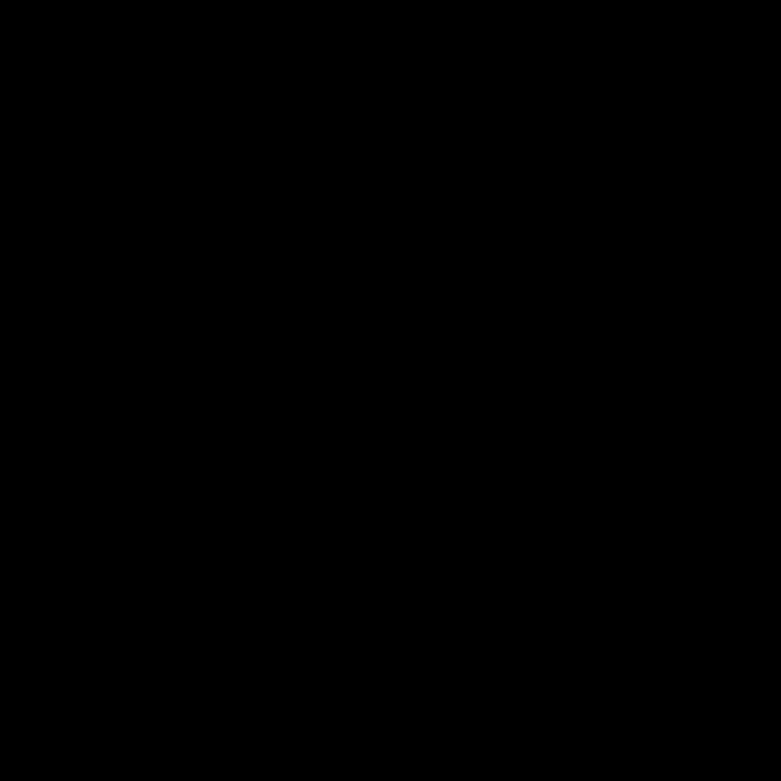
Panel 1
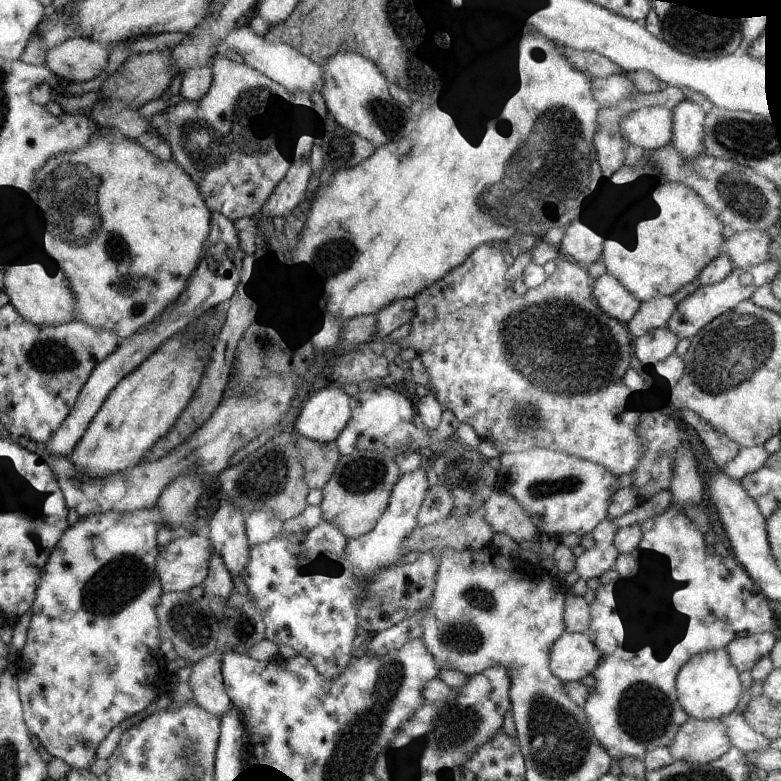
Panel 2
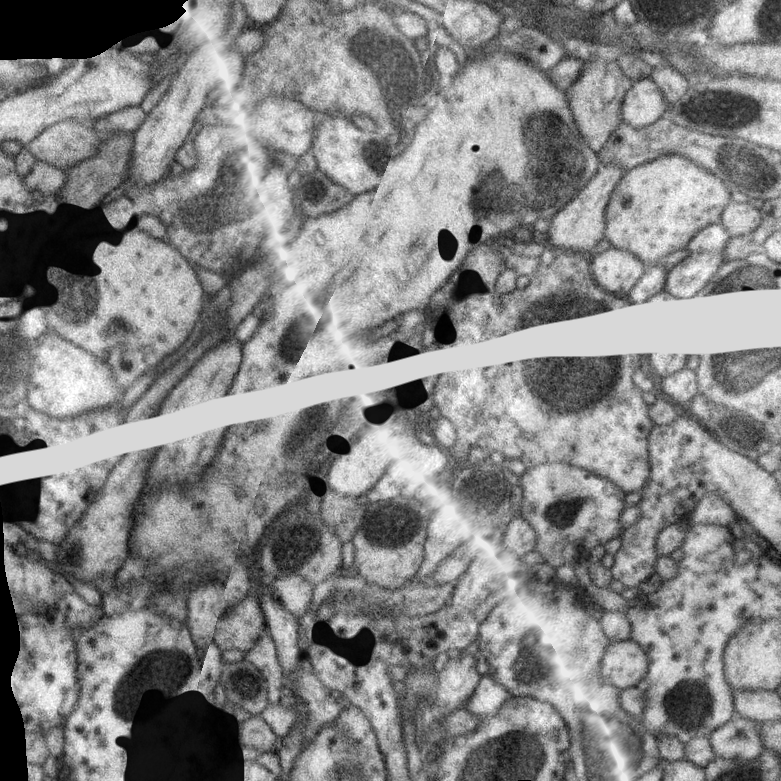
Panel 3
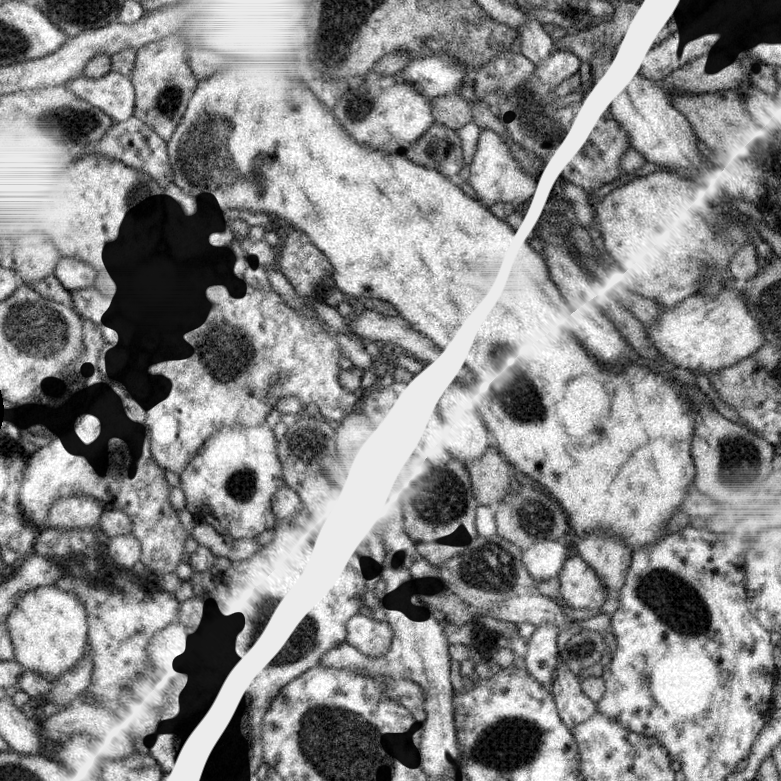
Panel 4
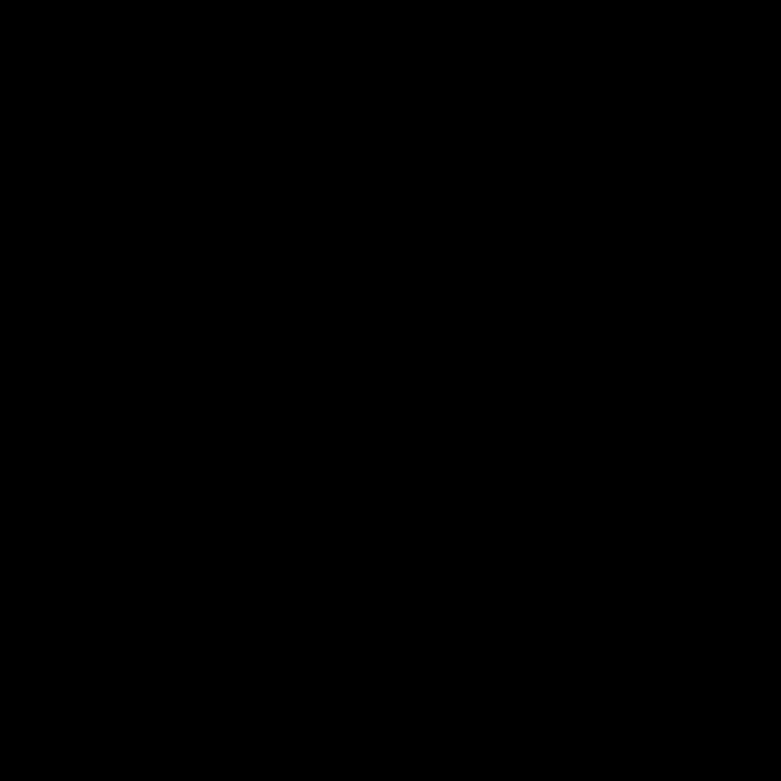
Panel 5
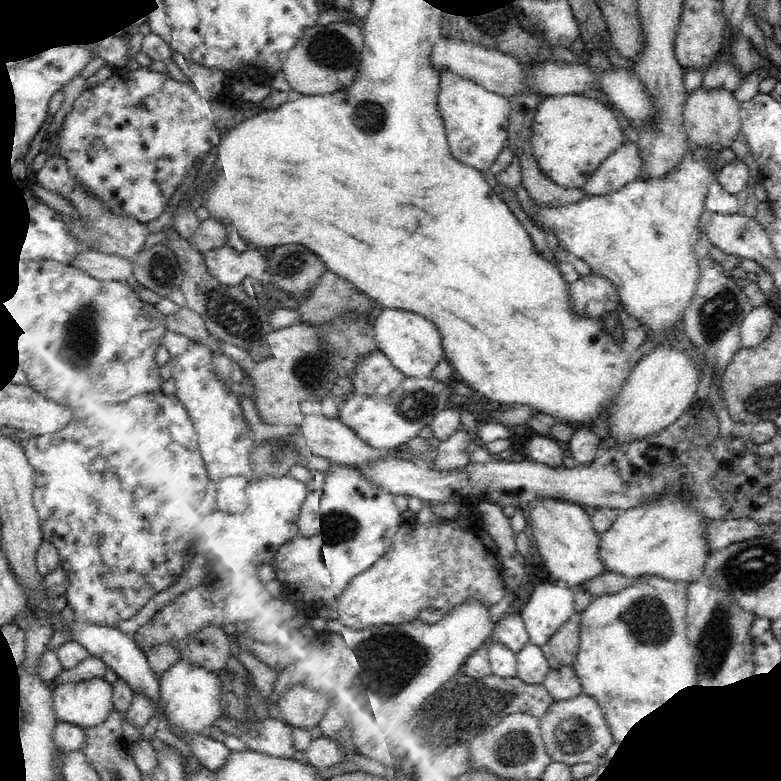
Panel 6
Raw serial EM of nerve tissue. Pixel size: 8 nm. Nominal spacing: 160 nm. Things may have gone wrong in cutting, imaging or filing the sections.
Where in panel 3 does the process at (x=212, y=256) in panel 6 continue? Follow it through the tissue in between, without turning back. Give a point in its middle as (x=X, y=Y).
(x=239, y=630)

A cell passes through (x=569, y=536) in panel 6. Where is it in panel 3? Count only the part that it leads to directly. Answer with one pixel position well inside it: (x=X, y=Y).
(x=580, y=226)

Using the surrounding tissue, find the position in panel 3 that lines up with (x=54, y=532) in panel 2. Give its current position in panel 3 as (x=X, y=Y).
(x=87, y=637)

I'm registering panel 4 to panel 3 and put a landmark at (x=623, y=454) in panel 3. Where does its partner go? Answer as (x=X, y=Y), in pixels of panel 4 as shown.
(x=169, y=426)

